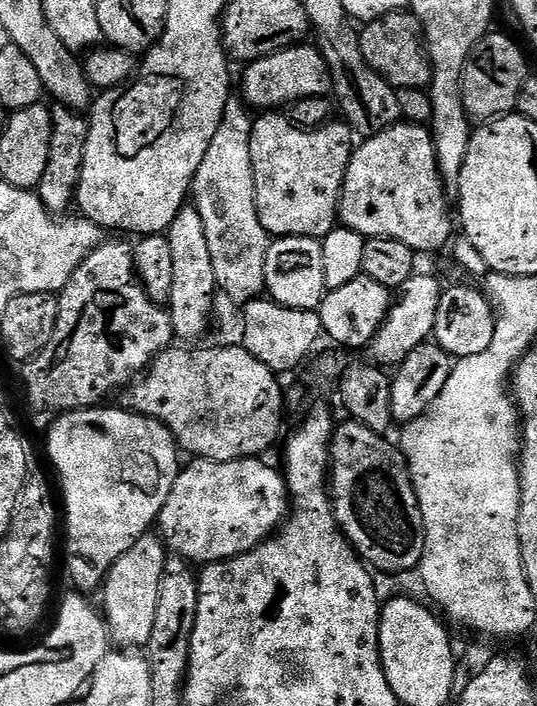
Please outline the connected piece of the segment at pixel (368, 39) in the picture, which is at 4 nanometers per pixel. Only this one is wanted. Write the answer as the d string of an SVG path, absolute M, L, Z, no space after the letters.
M411 11L386 14L381 20L369 20L360 32L360 49L366 62L393 88L427 89L432 81L432 66L426 55L426 45L420 24Z

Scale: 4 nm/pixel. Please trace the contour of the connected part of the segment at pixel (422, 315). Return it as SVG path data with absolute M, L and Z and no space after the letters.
M414 274L395 293L387 318L381 322L380 329L372 337L371 359L380 366L399 366L418 345L425 343L436 331L438 302L442 284L432 276Z

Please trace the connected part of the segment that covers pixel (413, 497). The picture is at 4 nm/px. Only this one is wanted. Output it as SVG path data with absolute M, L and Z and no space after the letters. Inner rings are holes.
M351 418L345 421L345 424L335 425L330 441L330 499L336 522L347 536L348 543L356 549L356 555L377 573L419 569L424 553L424 523L408 460L393 441L392 445L387 440L387 435L370 430Z

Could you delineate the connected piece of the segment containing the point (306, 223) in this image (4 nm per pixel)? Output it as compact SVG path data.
M264 114L252 126L250 158L253 162L254 194L258 218L272 238L282 236L326 237L337 227L340 210L340 191L344 185L346 166L354 151L354 133L343 122L329 122L323 128L297 128L287 115Z

